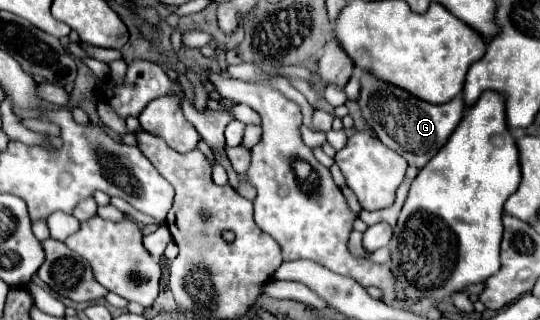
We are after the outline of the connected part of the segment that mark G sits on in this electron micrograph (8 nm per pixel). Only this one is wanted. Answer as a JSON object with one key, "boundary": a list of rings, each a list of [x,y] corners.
{"boundary":[[[362,71],[360,109],[366,125],[376,133],[376,137],[384,145],[400,153],[410,165],[416,165],[418,169],[422,169],[440,151],[440,147],[448,141],[456,125],[460,123],[464,113],[464,101],[462,97],[456,97],[442,105],[426,103],[410,95],[408,91],[378,79],[374,73]]]}

